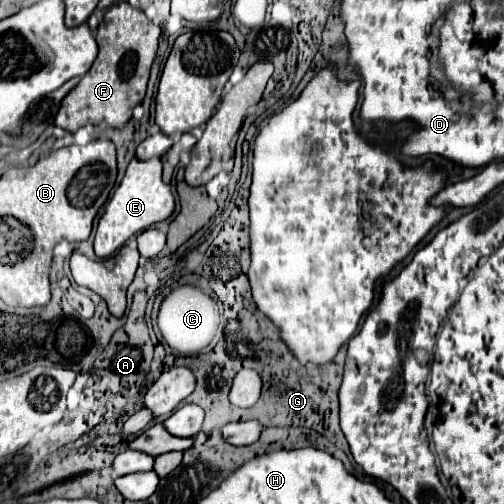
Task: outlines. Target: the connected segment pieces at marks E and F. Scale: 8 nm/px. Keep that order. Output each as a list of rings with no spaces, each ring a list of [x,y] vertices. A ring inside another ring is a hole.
[[[137,149],[135,157],[131,159],[127,173],[121,181],[121,185],[115,189],[109,205],[105,207],[105,213],[99,219],[97,225],[97,233],[95,233],[95,255],[105,259],[111,257],[117,249],[121,249],[121,245],[131,237],[137,235],[141,231],[145,231],[147,227],[165,221],[173,209],[175,209],[175,199],[171,193],[171,187],[165,185],[162,180],[162,163],[161,157],[153,157],[147,161],[141,161],[137,157]]]
[[[127,1],[113,5],[97,29],[95,39],[99,45],[99,55],[89,73],[85,73],[77,87],[61,101],[55,125],[71,133],[83,125],[97,125],[103,121],[109,127],[123,127],[131,119],[133,107],[139,105],[145,97],[159,35],[161,29],[151,19],[147,19],[141,9],[131,7]]]

